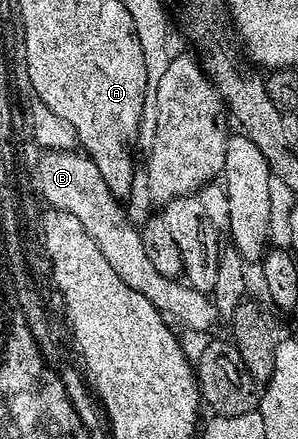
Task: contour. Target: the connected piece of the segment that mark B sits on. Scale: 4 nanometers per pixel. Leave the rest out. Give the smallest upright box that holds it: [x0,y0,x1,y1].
[37,150,218,331]

